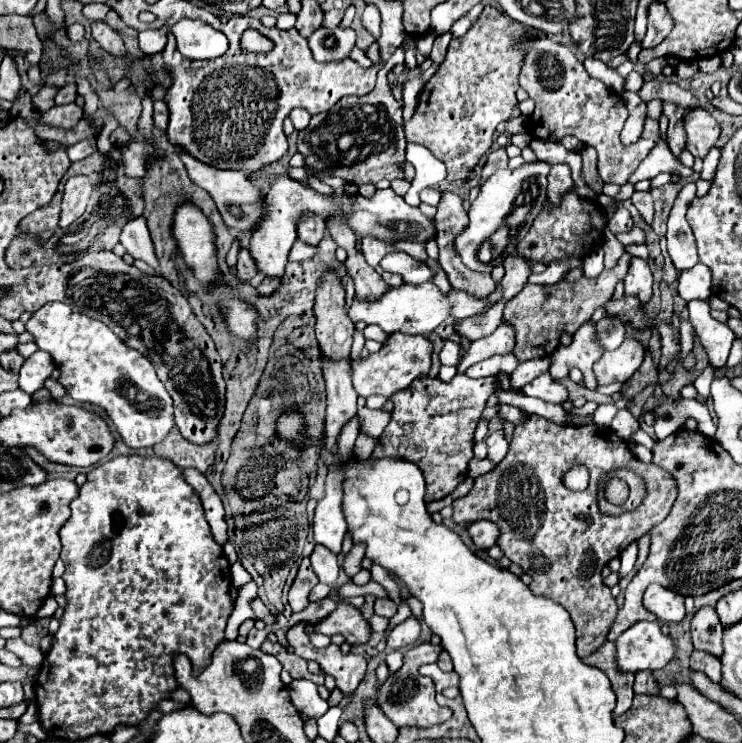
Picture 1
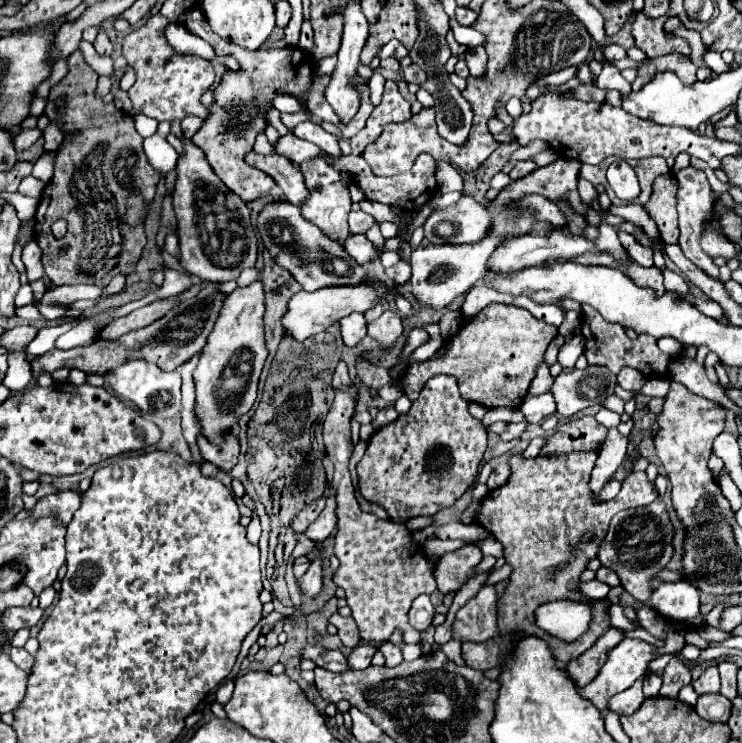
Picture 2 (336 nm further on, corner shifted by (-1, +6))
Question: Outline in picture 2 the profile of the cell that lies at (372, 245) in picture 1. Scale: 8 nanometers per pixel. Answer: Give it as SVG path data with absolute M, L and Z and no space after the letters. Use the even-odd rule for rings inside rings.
M352 210L350 216L348 216L348 224L350 224L350 232L352 232L352 234L364 234L374 222L376 222L376 220L374 220L370 214L362 212L362 210L358 210L358 212Z

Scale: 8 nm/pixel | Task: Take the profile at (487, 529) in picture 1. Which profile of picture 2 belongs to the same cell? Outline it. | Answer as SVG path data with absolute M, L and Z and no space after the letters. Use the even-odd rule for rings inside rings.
M474 544L444 554L434 568L438 592L456 594L468 582L468 578L474 576L474 568L480 564L480 560L482 560L482 552Z

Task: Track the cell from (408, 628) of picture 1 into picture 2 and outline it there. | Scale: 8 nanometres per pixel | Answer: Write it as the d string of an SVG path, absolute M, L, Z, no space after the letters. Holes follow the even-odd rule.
M360 644L360 646L356 646L356 648L348 654L348 666L354 668L354 670L364 670L364 668L368 668L374 652L376 652L376 648L370 646L370 644Z

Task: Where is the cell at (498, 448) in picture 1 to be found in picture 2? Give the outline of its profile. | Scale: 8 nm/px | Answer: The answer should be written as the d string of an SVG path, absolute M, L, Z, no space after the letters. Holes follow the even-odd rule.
M540 362L540 366L536 366L536 378L532 380L532 386L530 386L530 394L544 394L550 390L554 378L550 376L550 370L548 370L548 364L546 362Z

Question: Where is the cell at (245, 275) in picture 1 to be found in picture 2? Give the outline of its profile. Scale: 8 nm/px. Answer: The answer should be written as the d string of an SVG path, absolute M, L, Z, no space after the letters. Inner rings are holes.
M206 284L202 286L202 290L190 298L186 298L180 306L172 308L166 316L158 318L156 322L152 322L146 328L128 332L124 336L120 336L118 340L98 340L90 346L82 346L82 348L72 348L68 352L64 350L50 350L40 358L34 358L30 362L34 378L32 382L26 386L24 392L32 390L38 384L38 376L42 372L52 374L58 368L78 368L86 374L100 374L104 376L106 370L116 370L116 366L120 366L120 362L128 362L128 358L140 358L140 360L148 360L148 362L156 362L162 370L176 370L180 364L184 364L186 360L190 360L194 354L200 354L216 318L218 318L218 310L222 308L224 302L224 294L220 294L218 290L220 284Z

